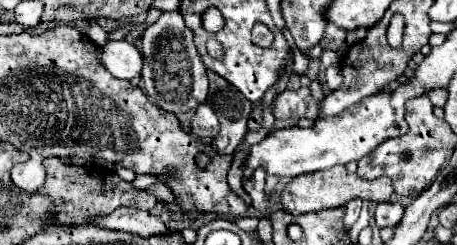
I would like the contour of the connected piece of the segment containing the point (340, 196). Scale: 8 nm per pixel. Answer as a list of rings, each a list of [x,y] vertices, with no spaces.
[[[336,165],[336,167],[324,169],[324,171],[314,171],[312,175],[300,175],[296,179],[292,179],[284,187],[284,191],[280,193],[280,205],[290,215],[304,215],[304,213],[310,213],[310,211],[340,207],[340,205],[348,203],[354,197],[382,203],[382,201],[390,201],[392,193],[394,193],[394,187],[392,187],[390,179],[380,177],[380,179],[366,181],[366,179],[354,175],[354,173],[348,173],[344,165]]]

